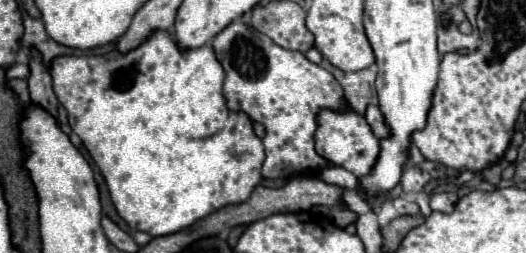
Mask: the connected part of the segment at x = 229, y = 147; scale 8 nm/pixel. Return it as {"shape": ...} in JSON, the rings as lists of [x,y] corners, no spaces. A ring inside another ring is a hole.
{"shape":[[[158,29],[146,41],[142,41],[136,49],[132,49],[128,53],[120,53],[120,51],[114,49],[114,51],[104,53],[104,55],[82,55],[82,57],[62,55],[62,57],[52,59],[52,65],[50,65],[48,71],[52,75],[54,93],[56,93],[58,101],[64,105],[72,131],[82,139],[90,157],[100,167],[100,171],[102,171],[102,175],[108,183],[110,197],[112,197],[112,203],[114,203],[116,211],[134,231],[144,231],[144,233],[150,233],[152,237],[162,237],[162,235],[176,233],[184,227],[190,227],[198,219],[204,219],[206,215],[226,207],[226,205],[244,203],[250,197],[250,193],[254,191],[254,187],[264,181],[264,177],[262,177],[262,163],[264,163],[262,139],[256,137],[256,133],[252,129],[252,119],[244,111],[230,111],[226,107],[226,99],[222,95],[224,69],[222,69],[220,61],[216,59],[214,47],[210,43],[206,43],[202,47],[196,47],[196,49],[178,49],[178,45],[174,41],[174,35],[170,31],[160,31]]]}

